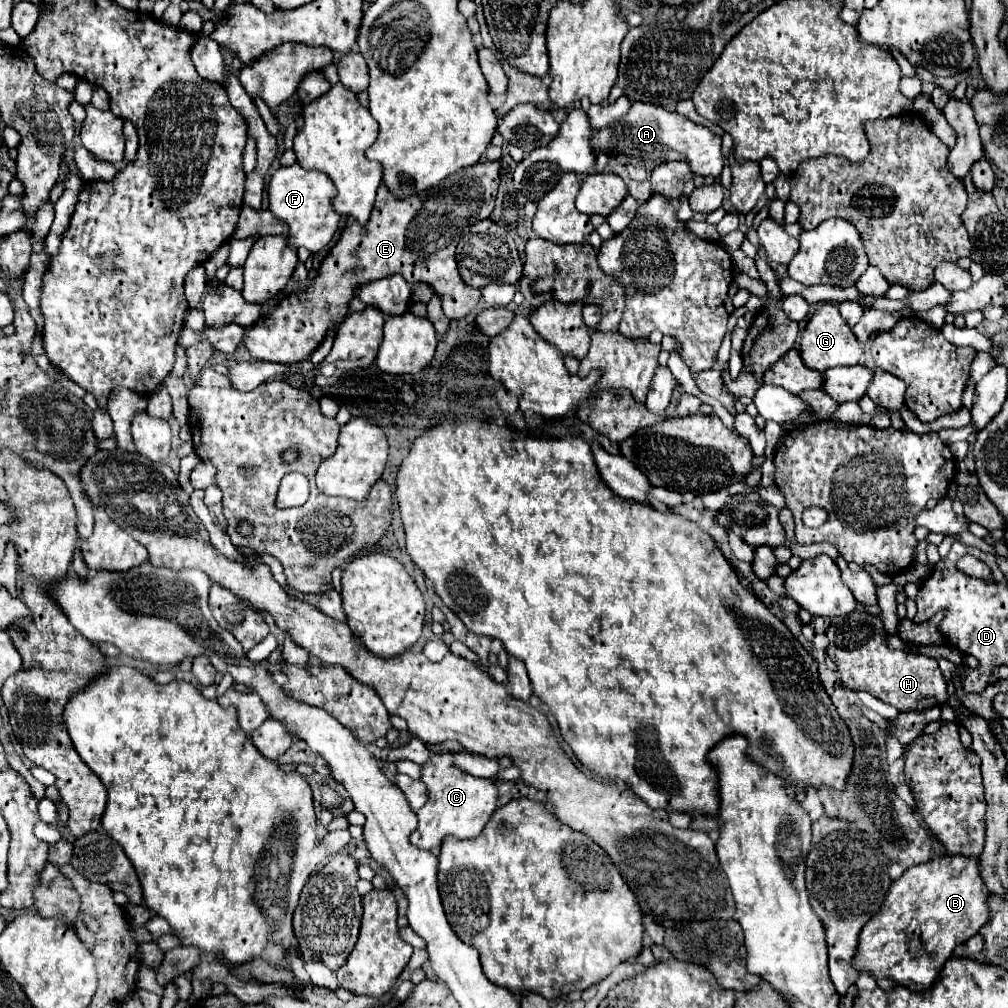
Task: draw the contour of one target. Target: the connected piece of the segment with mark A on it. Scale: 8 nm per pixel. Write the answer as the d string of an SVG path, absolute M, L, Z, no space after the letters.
M632 102L630 110L610 126L596 130L592 136L592 146L596 146L596 154L608 154L618 164L626 166L644 166L646 170L654 170L662 160L686 160L690 170L700 176L712 174L714 178L722 172L722 150L720 138L712 134L708 128L690 122L678 112L670 112L662 106L652 106L646 102Z

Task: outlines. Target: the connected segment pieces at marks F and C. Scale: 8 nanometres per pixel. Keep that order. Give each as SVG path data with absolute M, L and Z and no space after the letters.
M296 164L278 168L270 182L268 182L268 210L282 222L290 226L288 232L288 244L298 248L304 246L310 252L318 252L326 248L338 230L340 214L332 210L332 196L336 194L336 188L332 186L330 178L320 172L308 172Z
M444 752L432 754L430 762L422 766L422 782L428 786L430 798L426 806L416 812L420 822L418 828L410 834L410 842L416 848L438 854L442 840L446 836L454 836L462 840L476 838L490 820L492 812L496 810L496 800L498 800L496 784L486 778L472 778L466 772L458 770L452 764L452 754L444 754Z

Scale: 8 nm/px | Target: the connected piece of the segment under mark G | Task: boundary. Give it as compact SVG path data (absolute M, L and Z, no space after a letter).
M822 304L814 310L814 314L810 316L802 338L800 338L800 356L802 362L812 368L812 370L828 370L834 366L854 366L860 364L862 358L862 348L854 336L854 332L850 330L850 326L844 322L844 318L840 318L840 312L834 304Z

